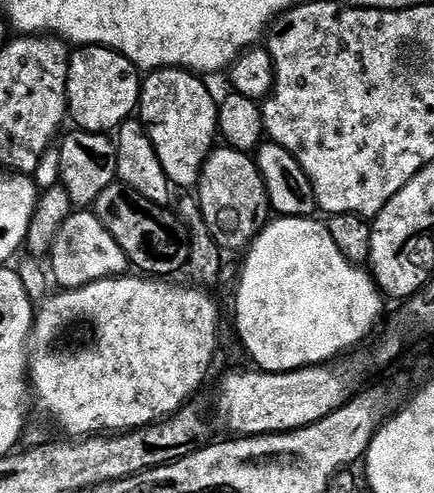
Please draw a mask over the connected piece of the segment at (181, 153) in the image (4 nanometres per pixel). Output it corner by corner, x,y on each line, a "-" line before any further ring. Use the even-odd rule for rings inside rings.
185,68
151,70
142,78
142,94
138,100
141,125
175,187
197,187
202,165
219,133
216,98
210,95
209,88
198,78
201,77
197,73

